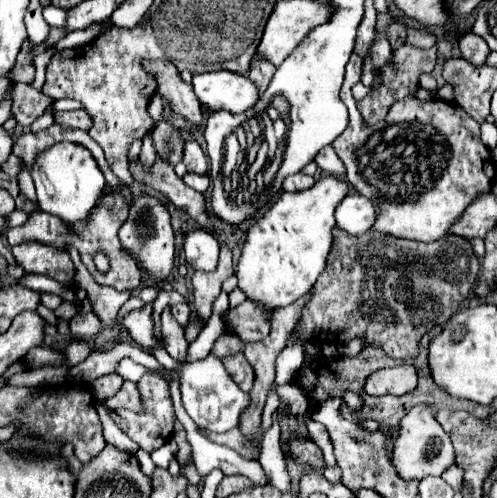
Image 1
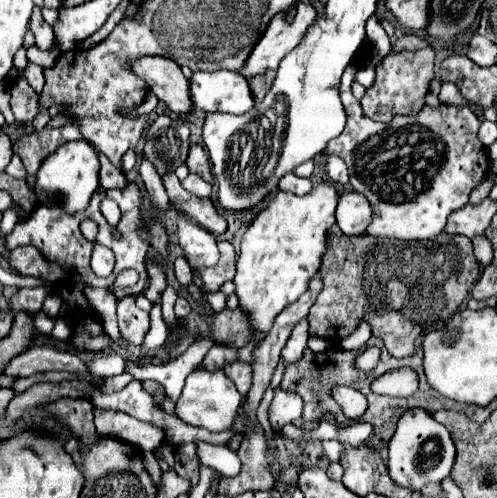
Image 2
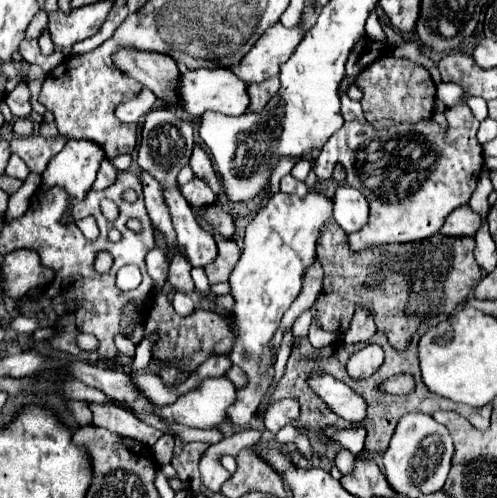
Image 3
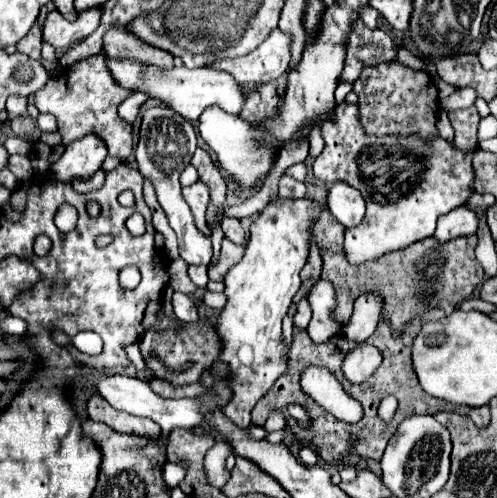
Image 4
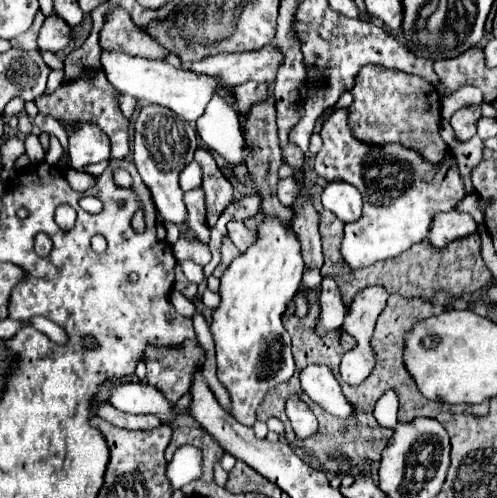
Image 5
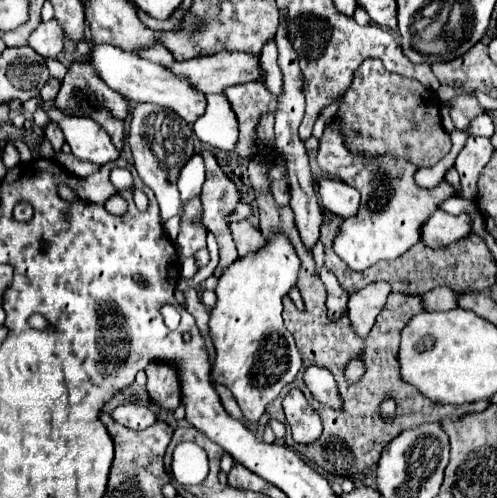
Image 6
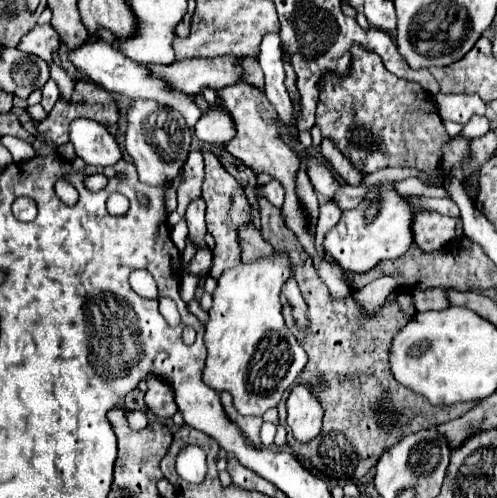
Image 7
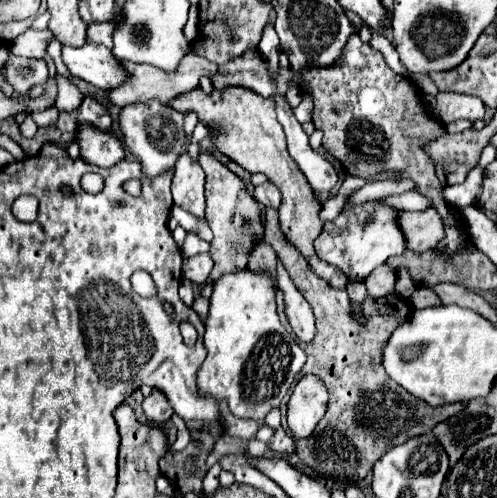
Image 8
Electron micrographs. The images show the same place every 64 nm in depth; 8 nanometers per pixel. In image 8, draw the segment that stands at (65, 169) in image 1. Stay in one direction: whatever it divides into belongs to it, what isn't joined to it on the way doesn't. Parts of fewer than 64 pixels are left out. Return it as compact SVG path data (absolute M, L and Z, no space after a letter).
M88 124L80 128L78 144L80 144L80 156L86 162L96 164L100 168L110 168L124 158L124 146L112 132L88 128Z

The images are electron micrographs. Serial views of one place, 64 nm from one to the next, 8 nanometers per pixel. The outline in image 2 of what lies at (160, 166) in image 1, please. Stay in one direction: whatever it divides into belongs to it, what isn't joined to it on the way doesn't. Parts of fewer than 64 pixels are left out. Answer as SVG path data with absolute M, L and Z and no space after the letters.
M168 174L162 178L164 188L172 200L172 204L182 210L186 216L190 216L196 224L200 224L202 228L210 230L212 234L220 236L228 230L228 222L224 220L222 214L218 214L218 210L214 208L212 200L208 198L196 198L190 192L186 192L180 184L180 180L176 178L176 174Z

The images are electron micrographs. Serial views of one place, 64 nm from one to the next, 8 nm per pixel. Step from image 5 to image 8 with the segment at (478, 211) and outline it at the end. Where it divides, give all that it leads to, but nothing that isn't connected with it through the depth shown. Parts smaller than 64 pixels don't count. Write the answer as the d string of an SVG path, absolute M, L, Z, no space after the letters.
M404 192L382 198L382 202L394 210L426 210L430 208L428 198L422 198L418 192Z

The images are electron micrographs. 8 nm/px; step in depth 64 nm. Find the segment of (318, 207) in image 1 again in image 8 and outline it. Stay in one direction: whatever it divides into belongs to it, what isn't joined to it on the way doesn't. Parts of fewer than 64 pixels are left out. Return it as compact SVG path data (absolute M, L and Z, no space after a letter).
M244 270L236 274L222 276L212 290L210 296L210 312L206 316L206 334L204 346L208 350L206 360L198 370L198 392L202 396L212 396L214 400L226 400L230 412L236 418L252 418L260 426L264 426L264 418L272 408L278 408L282 398L286 396L294 376L302 370L306 356L298 346L296 336L288 332L276 314L276 284L268 280L268 276L256 276L256 272Z

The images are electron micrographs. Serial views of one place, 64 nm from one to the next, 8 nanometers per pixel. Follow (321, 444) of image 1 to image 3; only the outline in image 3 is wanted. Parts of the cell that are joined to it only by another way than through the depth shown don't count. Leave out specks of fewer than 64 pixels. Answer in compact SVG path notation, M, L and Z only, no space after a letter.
M342 448L335 455L335 464L342 474L348 474L353 469L355 456L345 448Z

